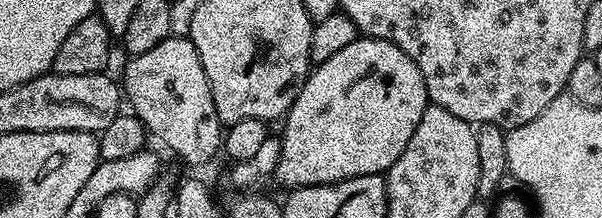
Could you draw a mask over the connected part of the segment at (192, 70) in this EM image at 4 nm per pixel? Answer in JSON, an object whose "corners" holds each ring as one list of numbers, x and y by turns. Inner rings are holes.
{"corners":[[171,35,158,42,154,50,146,50,146,54,138,54,127,61,122,79,122,92,132,103,131,111,143,122,145,129,152,132,177,156,188,164,204,164,215,152,222,148,222,125,218,118,218,110,214,110,214,98,210,94,210,82,206,78,206,70,202,70,202,58,187,35]]}

